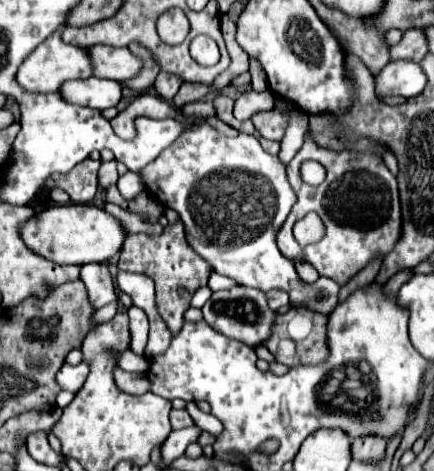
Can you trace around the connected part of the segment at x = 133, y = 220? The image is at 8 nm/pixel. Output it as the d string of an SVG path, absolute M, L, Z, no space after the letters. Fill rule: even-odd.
M106 204L104 208L108 214L112 214L120 226L124 226L124 232L126 234L136 234L136 232L144 232L144 234L160 234L162 226L152 226L150 222L146 222L146 218L138 216L138 214L130 214L126 210L122 210L120 206L114 206L114 204Z

